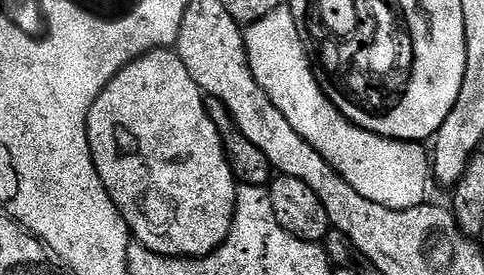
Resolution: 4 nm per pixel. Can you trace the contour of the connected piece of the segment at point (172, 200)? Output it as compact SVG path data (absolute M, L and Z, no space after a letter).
M171 48L154 49L150 53L131 61L125 69L114 75L112 82L102 90L98 99L88 112L88 142L92 152L92 162L98 171L98 179L106 187L114 207L122 215L122 219L128 225L129 234L139 244L145 245L150 251L154 251L163 257L208 257L220 248L221 243L230 235L232 220L236 214L236 191L238 182L230 171L230 163L224 154L224 141L220 137L218 127L210 119L210 115L204 106L205 94L201 93L196 80L186 71L186 63Z

